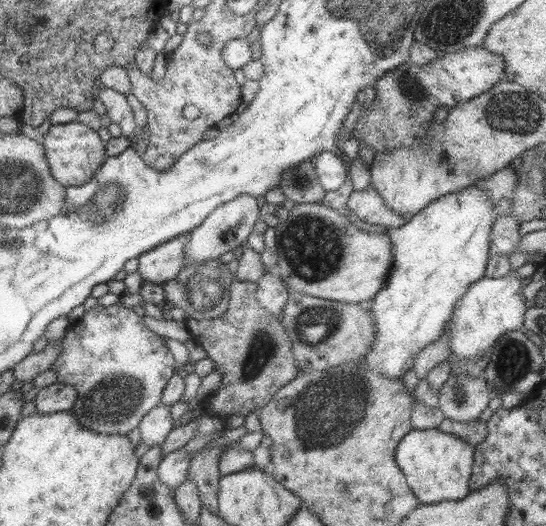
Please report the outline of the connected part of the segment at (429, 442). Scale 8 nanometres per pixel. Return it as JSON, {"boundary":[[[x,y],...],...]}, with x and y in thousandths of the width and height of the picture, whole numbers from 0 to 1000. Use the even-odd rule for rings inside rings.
{"boundary":[[[755,814],[725,854],[725,880],[769,956],[839,952],[848,951],[864,933],[861,907],[868,884],[868,852],[870,848],[853,842],[844,831],[806,819],[802,814]]]}

